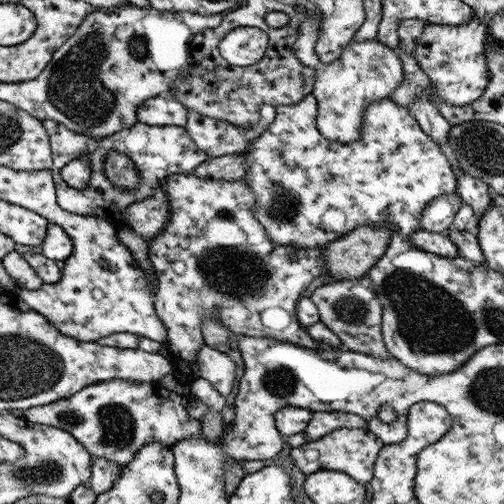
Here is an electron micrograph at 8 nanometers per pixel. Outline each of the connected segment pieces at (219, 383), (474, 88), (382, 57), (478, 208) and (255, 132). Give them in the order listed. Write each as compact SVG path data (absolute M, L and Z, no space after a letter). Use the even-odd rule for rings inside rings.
M203 344L196 362L199 366L200 378L208 381L224 398L228 398L232 390L238 386L236 382L238 366L213 346Z
M476 18L460 25L442 25L427 23L424 32L411 48L411 54L416 62L428 75L437 98L453 108L470 105L479 100L488 86L490 71L488 71L488 48L498 41L488 35L486 23L480 23Z
M376 38L351 41L336 60L316 67L316 73L318 77L312 95L320 101L318 128L327 140L343 144L360 139L365 108L374 101L390 100L392 91L404 79L404 68L397 51Z
M467 173L458 176L456 179L456 194L461 199L462 204L472 206L472 210L476 212L478 221L488 212L492 198L488 193L488 184L480 179L474 179Z
M264 104L259 109L257 127L241 130L231 122L203 116L200 112L191 110L184 128L190 134L191 140L208 153L208 157L216 158L233 153L240 155L246 152L252 140L268 131L276 116L275 107Z

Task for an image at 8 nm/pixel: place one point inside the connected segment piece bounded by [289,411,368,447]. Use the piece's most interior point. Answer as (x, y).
(322, 423)

